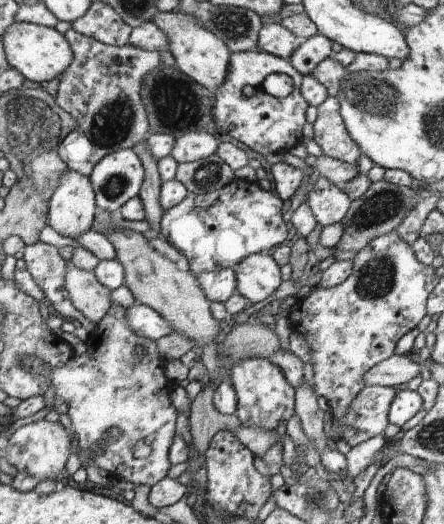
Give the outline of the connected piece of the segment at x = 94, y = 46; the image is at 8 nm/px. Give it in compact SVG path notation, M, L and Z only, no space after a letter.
M72 28L64 35L73 50L74 58L69 68L65 70L65 74L59 76L58 104L75 119L77 126L67 135L63 141L64 145L59 147L59 152L71 170L89 177L97 164L107 155L121 149L133 148L135 143L146 140L151 133L141 90L146 76L160 72L165 66L159 58L158 51L138 49L129 44L120 47L103 44L94 38L75 32Z

